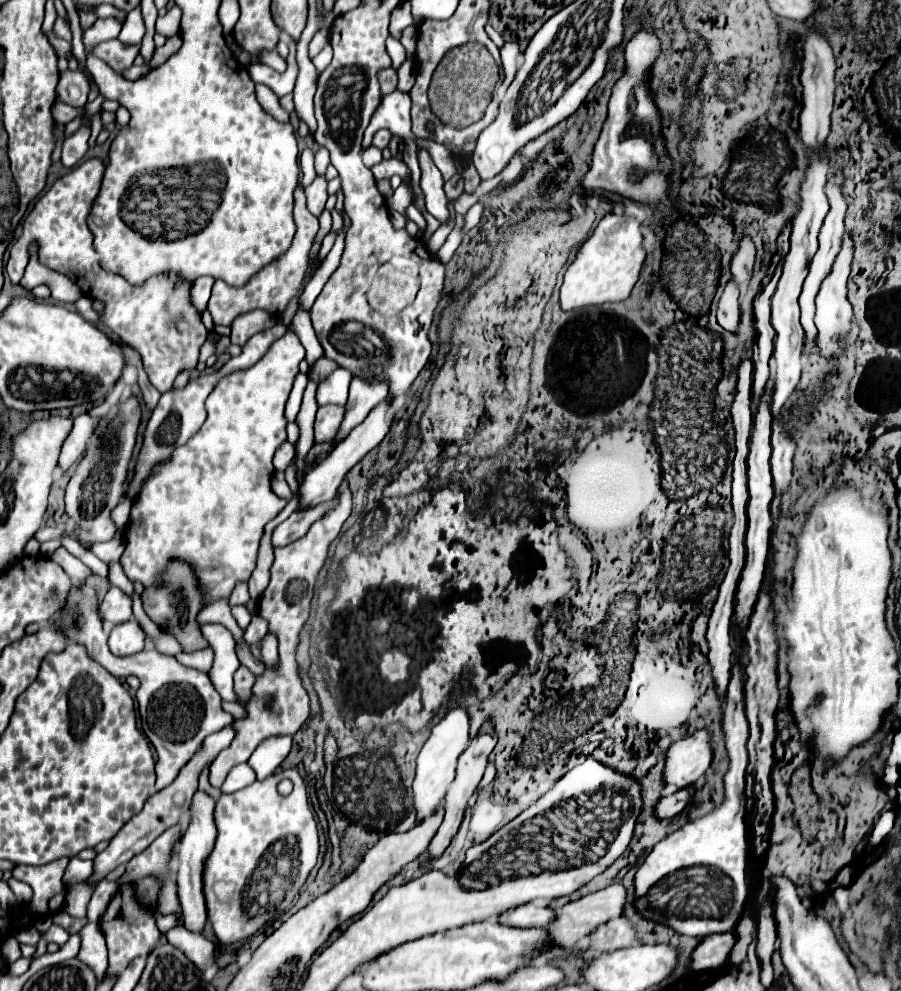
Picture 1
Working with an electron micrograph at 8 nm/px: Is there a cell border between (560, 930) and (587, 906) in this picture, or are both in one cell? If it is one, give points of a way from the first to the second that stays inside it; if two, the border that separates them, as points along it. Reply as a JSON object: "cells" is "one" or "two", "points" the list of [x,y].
{"cells":"one","points":[[576,922]]}

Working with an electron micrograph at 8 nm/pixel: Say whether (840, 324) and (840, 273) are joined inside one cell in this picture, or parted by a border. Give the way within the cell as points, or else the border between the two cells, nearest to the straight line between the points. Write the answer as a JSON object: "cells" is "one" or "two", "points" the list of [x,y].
{"cells":"one","points":[[834,322]]}

